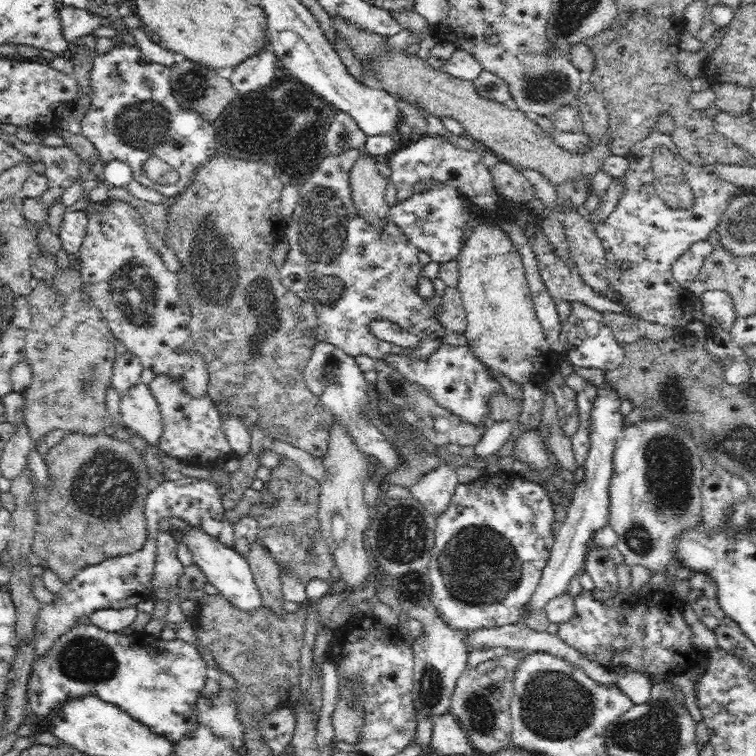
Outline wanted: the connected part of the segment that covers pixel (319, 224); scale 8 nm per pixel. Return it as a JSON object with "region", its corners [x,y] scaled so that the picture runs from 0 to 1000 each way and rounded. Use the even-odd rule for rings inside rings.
{"region":[[[459,197],[455,201],[447,201],[447,204],[433,205],[422,218],[422,222],[411,230],[410,235],[403,243],[396,249],[396,267],[389,278],[389,282],[378,288],[373,294],[372,311],[374,316],[382,320],[382,333],[377,343],[378,347],[369,354],[369,362],[372,366],[373,377],[376,377],[382,385],[389,386],[398,394],[402,401],[410,401],[414,407],[418,409],[419,415],[419,446],[423,452],[442,455],[447,460],[451,460],[458,468],[463,471],[472,472],[476,470],[484,470],[496,476],[508,475],[508,471],[513,468],[536,468],[542,474],[565,474],[571,466],[579,463],[579,458],[585,455],[585,448],[593,440],[585,431],[583,423],[577,419],[577,407],[583,402],[583,385],[575,386],[569,394],[563,396],[556,392],[552,382],[552,374],[557,365],[560,351],[554,344],[554,328],[550,328],[544,320],[540,312],[537,312],[528,302],[524,299],[516,288],[511,294],[507,304],[500,304],[493,296],[489,296],[487,291],[481,290],[478,284],[474,284],[474,279],[468,274],[464,262],[464,249],[463,249],[463,225],[466,220],[474,213],[478,206],[478,201],[474,197]],[[492,423],[516,423],[529,433],[534,434],[540,439],[549,442],[558,450],[557,456],[550,462],[536,463],[534,460],[521,456],[520,454],[505,451],[500,448],[496,443],[492,443],[487,437],[487,429]]]}

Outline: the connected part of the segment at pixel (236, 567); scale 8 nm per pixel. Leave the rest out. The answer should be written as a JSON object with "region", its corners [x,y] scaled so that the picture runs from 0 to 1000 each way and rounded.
{"region":[[[249,693],[239,704],[241,717],[254,731],[255,743],[270,757],[275,770],[288,778],[311,804],[323,808],[336,808],[348,800],[344,782],[339,776],[333,755],[325,737],[316,733],[308,724],[294,720],[286,710],[278,709],[263,696]]]}

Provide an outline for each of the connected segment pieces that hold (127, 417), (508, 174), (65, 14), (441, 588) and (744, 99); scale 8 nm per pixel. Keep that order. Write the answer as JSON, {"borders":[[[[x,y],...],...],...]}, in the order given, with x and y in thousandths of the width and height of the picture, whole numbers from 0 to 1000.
{"borders":[[[[175,508],[172,516],[157,524],[161,563],[175,566],[179,574],[198,587],[209,586],[209,579],[214,577],[214,550],[197,509]]],[[[661,212],[648,225],[655,251],[669,266],[690,272],[709,262],[704,242],[685,220]]],[[[83,7],[79,12],[79,29],[82,30],[82,46],[97,60],[102,50],[124,42],[124,37],[148,32],[148,25],[135,25],[116,15]]],[[[659,623],[644,628],[639,626],[627,636],[620,639],[606,639],[601,653],[593,667],[593,672],[577,684],[577,696],[574,702],[575,716],[570,728],[569,743],[566,745],[567,763],[571,771],[570,794],[574,806],[579,807],[595,831],[611,835],[630,835],[634,832],[671,828],[672,825],[684,825],[692,817],[692,807],[704,791],[710,772],[716,766],[718,751],[725,743],[729,725],[733,720],[731,696],[735,696],[733,665],[725,655],[725,649],[709,636],[700,636],[685,628],[681,623]]],[[[947,108],[947,111],[942,111],[942,118],[947,120],[947,140],[952,146],[971,153],[991,148],[996,131],[996,118],[974,111],[968,116],[960,108],[955,108],[955,111]]]]}

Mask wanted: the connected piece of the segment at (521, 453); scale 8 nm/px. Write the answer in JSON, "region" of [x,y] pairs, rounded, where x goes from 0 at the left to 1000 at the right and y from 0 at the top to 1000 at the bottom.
{"region":[[[708,567],[693,570],[680,582],[679,606],[696,611],[705,622],[713,623],[725,619],[725,601],[720,594],[720,586]]]}

